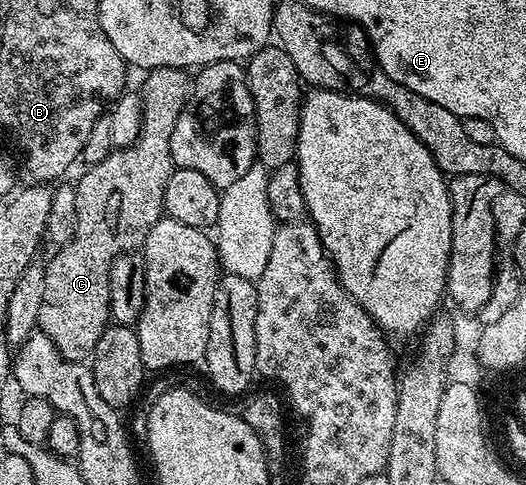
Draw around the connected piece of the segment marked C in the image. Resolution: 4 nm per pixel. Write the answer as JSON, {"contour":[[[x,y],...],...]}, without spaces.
{"contour":[[[164,67],[163,69],[151,69],[145,74],[146,82],[140,88],[140,96],[142,99],[142,126],[140,127],[140,135],[136,139],[136,143],[132,143],[123,149],[114,149],[108,155],[108,159],[100,159],[100,163],[89,166],[79,181],[76,181],[74,190],[76,191],[76,235],[72,235],[72,239],[68,244],[61,246],[57,250],[58,253],[51,261],[45,262],[46,274],[44,275],[44,303],[40,303],[40,315],[38,316],[38,329],[44,335],[48,335],[48,339],[52,339],[52,343],[56,343],[56,347],[60,351],[62,357],[67,357],[69,361],[82,361],[89,358],[93,354],[96,343],[100,339],[100,335],[111,324],[110,316],[110,272],[112,271],[112,263],[120,255],[125,253],[133,253],[141,250],[146,243],[148,231],[157,221],[164,215],[162,204],[164,203],[164,187],[168,187],[168,179],[174,174],[176,162],[172,159],[172,131],[176,131],[176,123],[180,119],[182,110],[186,108],[187,101],[190,100],[190,91],[192,88],[192,77],[185,69],[173,69],[172,67]]]}

